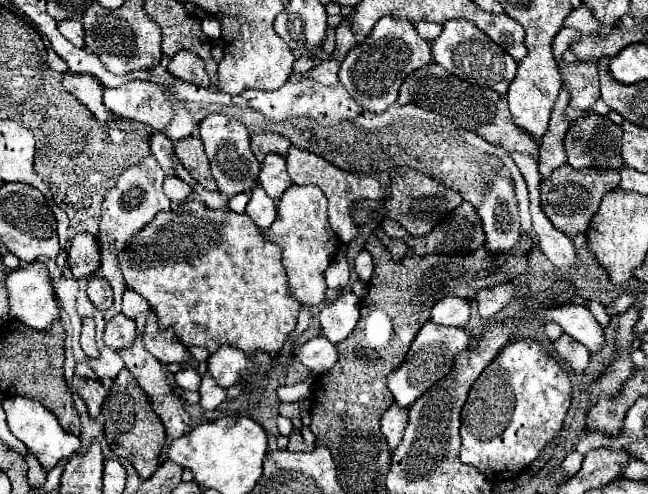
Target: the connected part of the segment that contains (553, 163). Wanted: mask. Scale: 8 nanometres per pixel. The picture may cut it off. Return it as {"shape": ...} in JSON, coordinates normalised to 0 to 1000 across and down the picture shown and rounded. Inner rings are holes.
{"shape":[[[867,180],[861,192],[861,204],[855,209],[855,225],[849,237],[849,261],[846,269],[833,281],[833,302],[830,302],[830,346],[833,358],[843,362],[855,342],[873,330],[873,302],[870,302],[870,277],[877,269],[877,257],[883,253],[880,241],[870,237],[870,221],[877,213],[877,184]]]}

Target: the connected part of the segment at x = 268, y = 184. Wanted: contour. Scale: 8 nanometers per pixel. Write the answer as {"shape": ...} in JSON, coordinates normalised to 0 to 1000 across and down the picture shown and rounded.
{"shape":[[[414,314],[407,322],[398,362],[401,362],[401,374],[407,379],[407,387],[414,391],[414,399],[420,399],[423,407],[429,407],[435,399],[435,391],[451,374],[451,366],[441,350],[441,322],[426,318],[426,314]]]}

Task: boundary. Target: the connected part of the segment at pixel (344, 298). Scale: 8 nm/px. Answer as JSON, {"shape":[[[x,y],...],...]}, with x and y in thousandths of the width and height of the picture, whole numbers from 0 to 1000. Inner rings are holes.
{"shape":[[[534,589],[515,613],[503,617],[491,642],[497,678],[512,694],[531,690],[549,662],[556,642],[556,613],[557,607],[543,589]]]}

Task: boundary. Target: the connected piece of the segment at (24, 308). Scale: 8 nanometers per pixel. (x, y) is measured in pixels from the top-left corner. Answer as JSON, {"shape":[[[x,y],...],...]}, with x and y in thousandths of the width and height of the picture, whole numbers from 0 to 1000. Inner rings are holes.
{"shape":[[[37,532],[22,549],[9,553],[9,585],[12,585],[12,638],[49,666],[71,666],[93,634],[83,601],[83,585],[77,573],[77,557],[68,532]]]}

